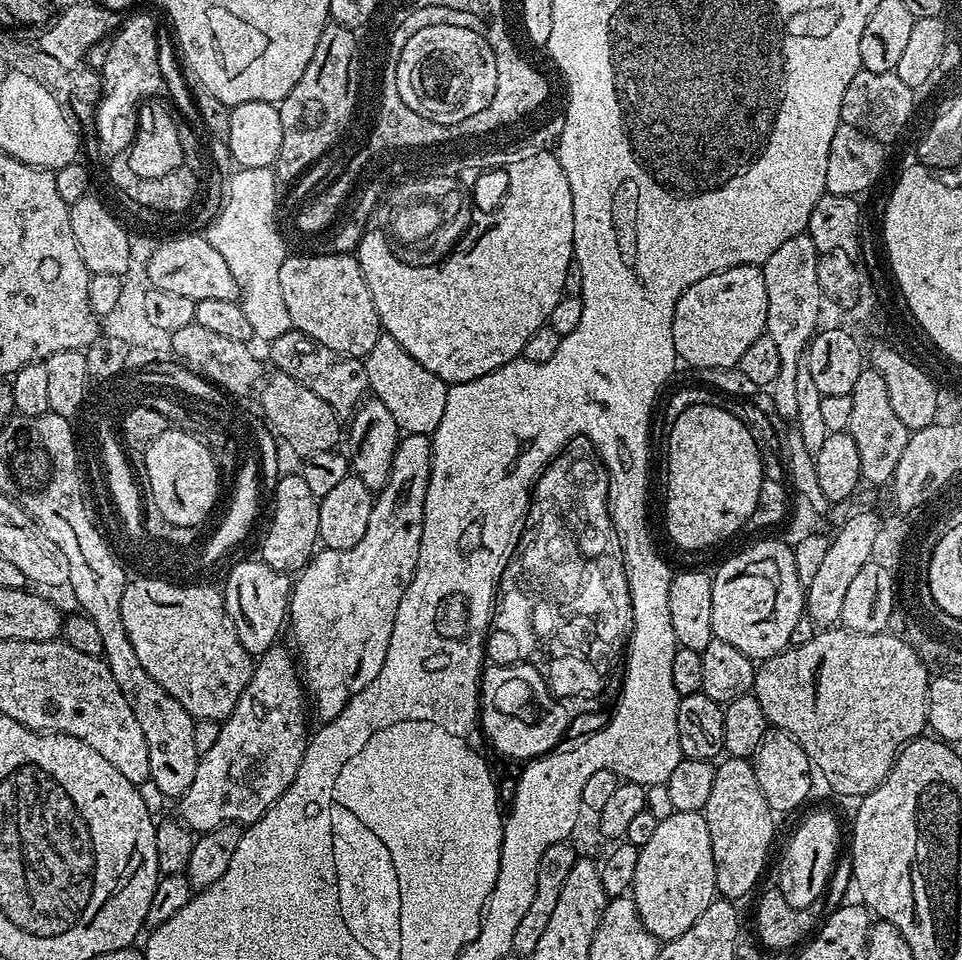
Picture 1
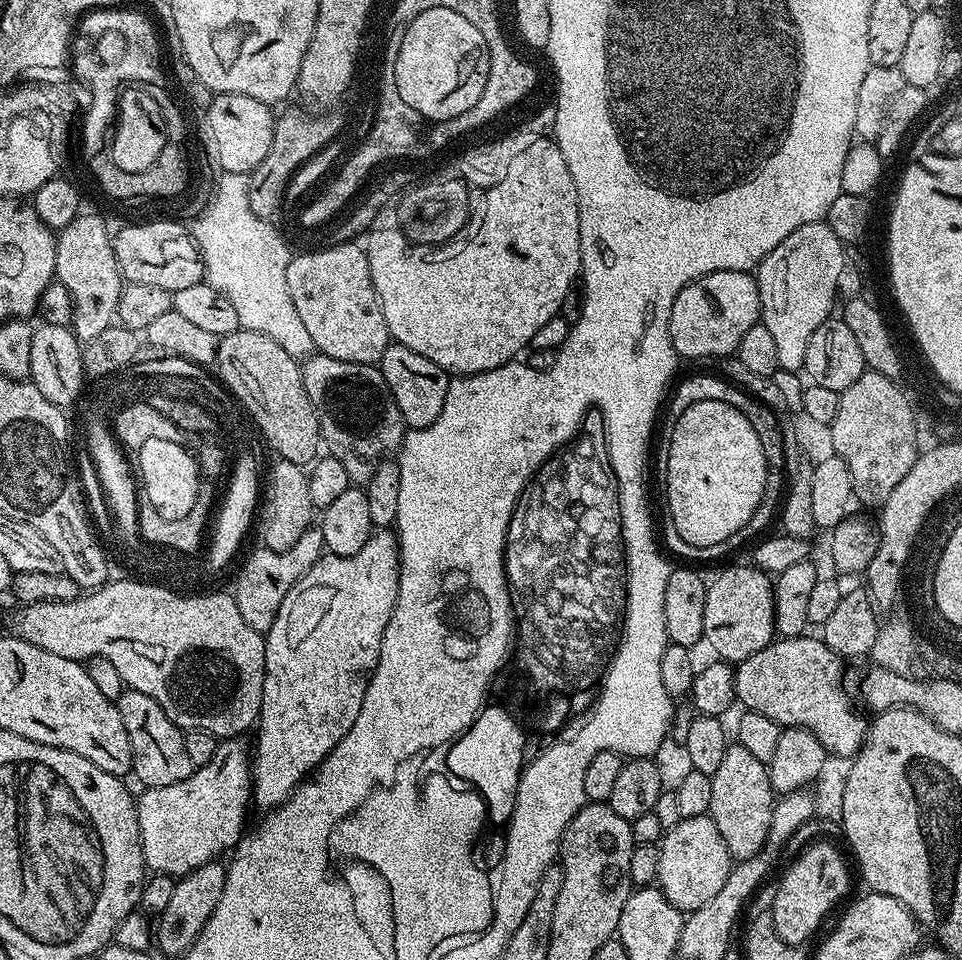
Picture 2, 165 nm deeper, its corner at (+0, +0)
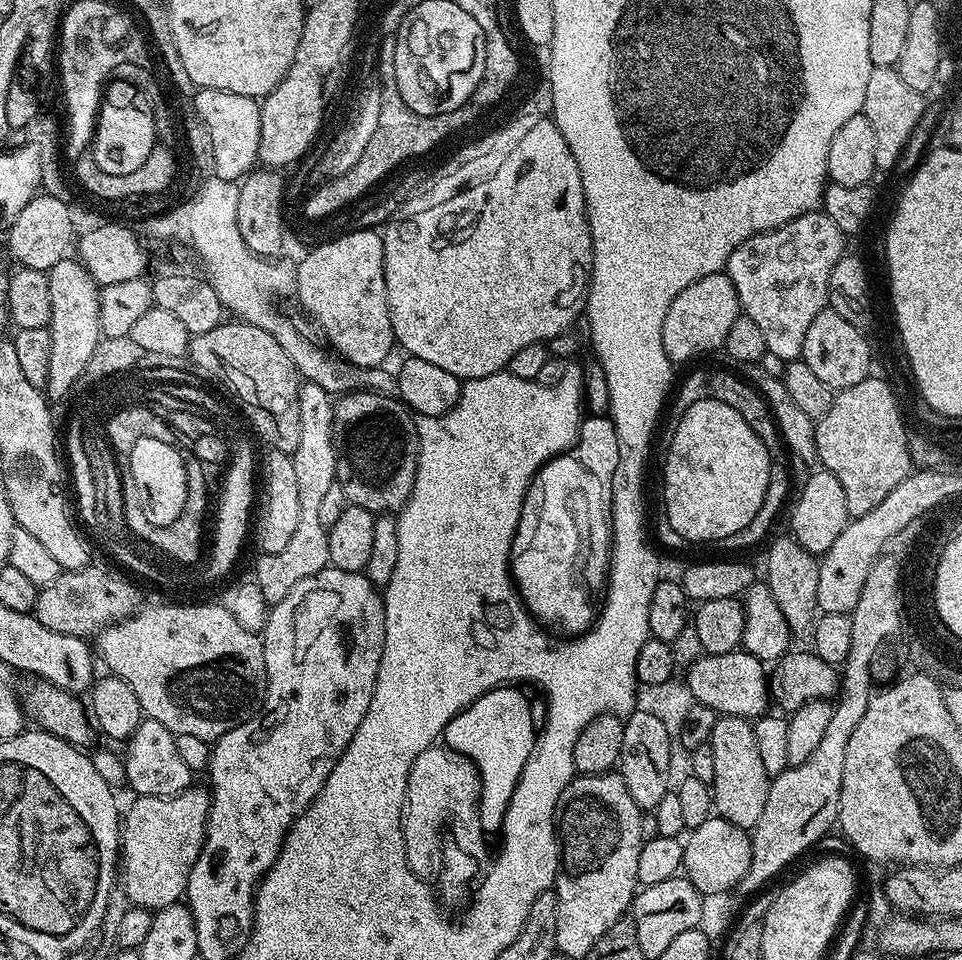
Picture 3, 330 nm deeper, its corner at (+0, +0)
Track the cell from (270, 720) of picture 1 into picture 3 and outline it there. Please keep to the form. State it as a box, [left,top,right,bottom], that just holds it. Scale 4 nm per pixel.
[122,786,212,910]

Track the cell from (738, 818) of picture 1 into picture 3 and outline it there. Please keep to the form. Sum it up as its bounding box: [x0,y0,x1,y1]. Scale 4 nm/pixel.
[710,716,770,830]

